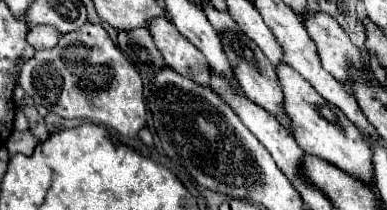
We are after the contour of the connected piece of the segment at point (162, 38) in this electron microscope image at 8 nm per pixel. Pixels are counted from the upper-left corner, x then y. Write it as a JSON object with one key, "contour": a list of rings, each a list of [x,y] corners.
{"contour":[[[164,16],[150,18],[146,28],[148,28],[156,48],[162,52],[164,62],[170,68],[174,68],[178,74],[182,74],[202,86],[204,84],[208,86],[206,58],[202,58],[202,52],[196,46],[192,46],[168,18],[164,18]]]}

